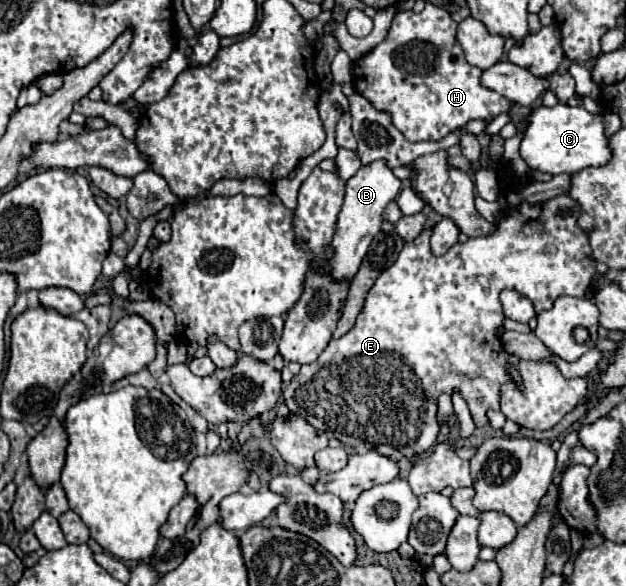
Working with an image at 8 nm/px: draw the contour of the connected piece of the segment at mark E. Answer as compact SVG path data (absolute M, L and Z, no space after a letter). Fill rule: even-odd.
M567 193L565 195L557 195L545 203L537 203L537 205L529 205L529 203L521 203L519 207L511 209L501 221L499 221L499 229L497 233L489 235L489 237L475 237L475 239L469 239L467 243L455 243L447 253L443 255L433 255L431 253L431 247L429 247L429 239L431 239L431 227L425 229L415 241L409 241L405 243L405 247L401 249L397 261L385 269L373 289L369 291L367 295L367 301L365 301L365 307L361 311L361 315L357 317L357 323L355 327L345 333L343 337L339 339L333 339L329 343L329 347L319 355L317 361L313 363L307 363L307 365L301 365L301 371L291 379L291 383L285 387L283 391L283 399L289 407L289 413L295 413L295 415L301 415L303 419L307 419L313 427L317 429L329 429L329 433L339 439L343 445L347 447L353 447L353 449L361 449L361 451L367 451L367 449L375 449L375 451L381 451L381 455L389 455L389 457L415 457L415 455L423 455L427 453L435 443L437 443L437 435L439 435L439 421L437 421L437 397L441 393L449 393L453 395L455 391L459 391L459 395L467 401L469 405L469 411L473 415L473 421L477 427L483 427L489 423L487 419L487 411L499 411L499 401L501 401L501 387L509 381L515 381L519 391L521 391L521 375L519 375L519 359L513 357L511 353L507 353L503 347L501 347L501 339L499 339L499 331L501 331L501 323L503 323L503 315L501 315L501 307L499 307L499 293L503 289L515 289L519 295L525 295L535 311L545 311L549 307L553 307L553 301L561 295L573 295L573 297L583 297L587 287L591 285L593 277L595 277L595 265L593 261L589 259L591 257L591 247L589 247L589 241L587 241L587 233L583 229L579 229L577 225L577 219L581 215L581 207L577 201L573 201ZM477 275L485 275L489 279L489 291L485 291L479 283L477 283Z

